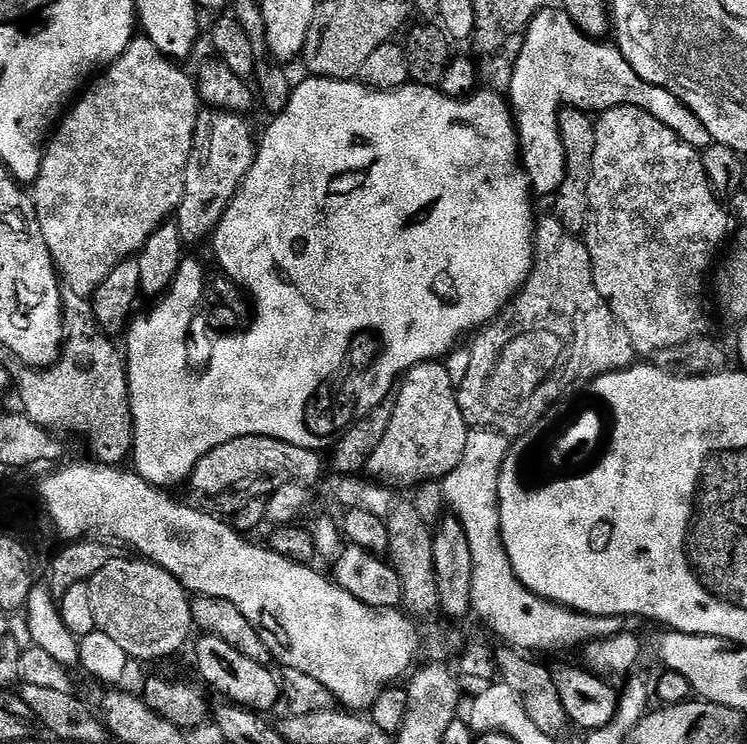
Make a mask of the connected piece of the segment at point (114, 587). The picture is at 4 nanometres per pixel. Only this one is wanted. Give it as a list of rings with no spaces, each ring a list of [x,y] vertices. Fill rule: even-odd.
[[[113,558],[87,581],[96,627],[118,642],[133,661],[172,656],[194,628],[189,593],[160,565],[149,564],[143,558],[131,559]]]

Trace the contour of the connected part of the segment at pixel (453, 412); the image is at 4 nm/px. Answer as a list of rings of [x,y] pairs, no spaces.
[[[444,362],[419,364],[404,373],[399,388],[394,396],[394,416],[378,450],[370,454],[367,475],[393,490],[412,490],[428,481],[443,481],[462,462],[470,431],[458,406],[454,376],[452,380]]]

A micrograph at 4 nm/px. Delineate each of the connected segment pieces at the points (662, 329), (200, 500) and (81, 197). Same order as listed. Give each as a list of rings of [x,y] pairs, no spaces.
[[[616,108],[609,112],[602,112],[595,121],[596,141],[594,142],[594,158],[590,170],[590,186],[588,187],[588,226],[586,229],[586,243],[594,286],[598,294],[602,294],[604,301],[610,306],[614,318],[630,334],[633,346],[637,353],[644,358],[655,357],[662,350],[685,344],[688,340],[695,340],[701,335],[704,328],[704,275],[716,256],[720,247],[725,247],[728,236],[728,222],[730,215],[727,207],[722,203],[721,197],[713,191],[708,183],[707,172],[704,169],[702,152],[694,146],[688,146],[681,138],[666,126],[652,118],[645,111],[634,108]]]
[[[243,436],[234,438],[206,454],[198,462],[186,481],[192,495],[191,503],[202,512],[211,512],[221,518],[231,517],[246,502],[267,498],[287,484],[313,486],[326,472],[326,460],[315,448],[290,446],[290,442],[269,436]]]
[[[134,38],[119,58],[112,61],[95,77],[96,85],[94,85],[94,80],[91,87],[71,105],[70,111],[51,133],[50,143],[44,150],[44,161],[40,167],[40,173],[30,192],[30,199],[36,206],[36,217],[38,226],[42,230],[42,238],[50,250],[52,262],[67,291],[79,296],[91,297],[92,293],[98,290],[98,286],[102,286],[102,282],[106,282],[106,274],[110,274],[110,270],[114,270],[114,266],[118,266],[118,262],[133,259],[142,250],[142,246],[146,246],[146,238],[150,238],[150,234],[154,234],[154,230],[158,230],[158,226],[165,224],[182,202],[186,162],[190,162],[194,130],[202,111],[202,103],[193,77],[191,75],[188,77],[180,68],[183,67],[164,56],[162,50],[158,50],[158,46],[154,46],[154,42],[150,42],[147,38]]]

